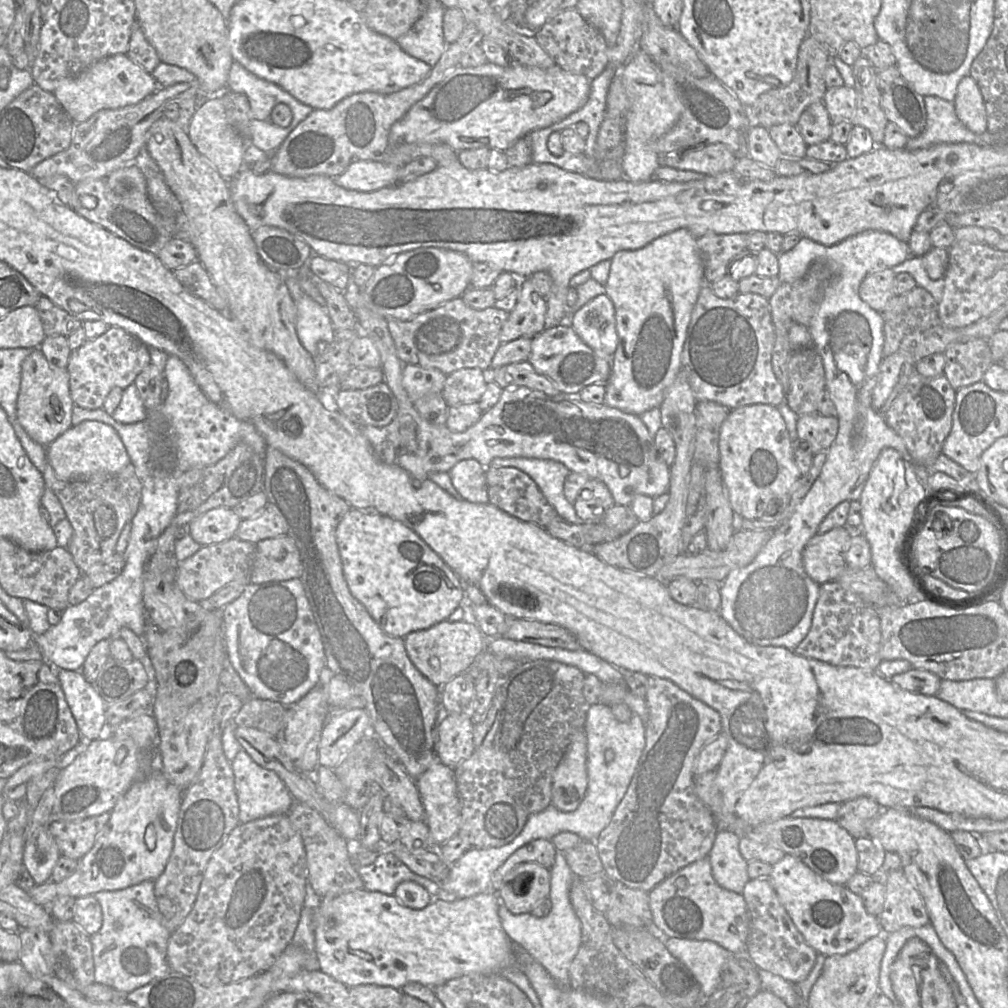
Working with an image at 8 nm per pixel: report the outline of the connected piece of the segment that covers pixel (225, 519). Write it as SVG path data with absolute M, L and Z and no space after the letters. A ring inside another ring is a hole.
M213 508L189 523L189 535L201 546L235 537L242 519L231 508Z

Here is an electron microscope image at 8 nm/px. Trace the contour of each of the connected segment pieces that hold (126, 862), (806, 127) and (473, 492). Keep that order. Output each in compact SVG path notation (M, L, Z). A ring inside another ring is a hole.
M152 769L145 778L135 781L109 812L110 818L98 833L93 847L79 860L75 872L61 882L35 885L27 894L36 904L48 907L60 896L80 898L100 891L124 889L145 880L155 881L164 871L174 844L183 791L169 782L164 773Z
M823 102L808 106L795 125L808 146L830 140L833 122Z
M465 459L449 471L451 482L460 496L472 503L490 503L486 468L475 459Z

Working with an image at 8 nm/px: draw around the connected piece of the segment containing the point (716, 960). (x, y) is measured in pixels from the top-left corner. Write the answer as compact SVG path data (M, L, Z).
M672 937L664 942L668 951L692 973L704 996L720 988L720 970L730 952L710 940Z

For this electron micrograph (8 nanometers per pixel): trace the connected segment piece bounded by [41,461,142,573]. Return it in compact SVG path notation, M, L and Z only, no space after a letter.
M48 461L41 474L45 487L57 496L65 512L65 518L72 526L72 535L67 549L77 567L84 573L91 566L103 563L112 557L121 531L126 524L130 523L141 501L142 485L133 465L128 464L102 482L60 480Z

